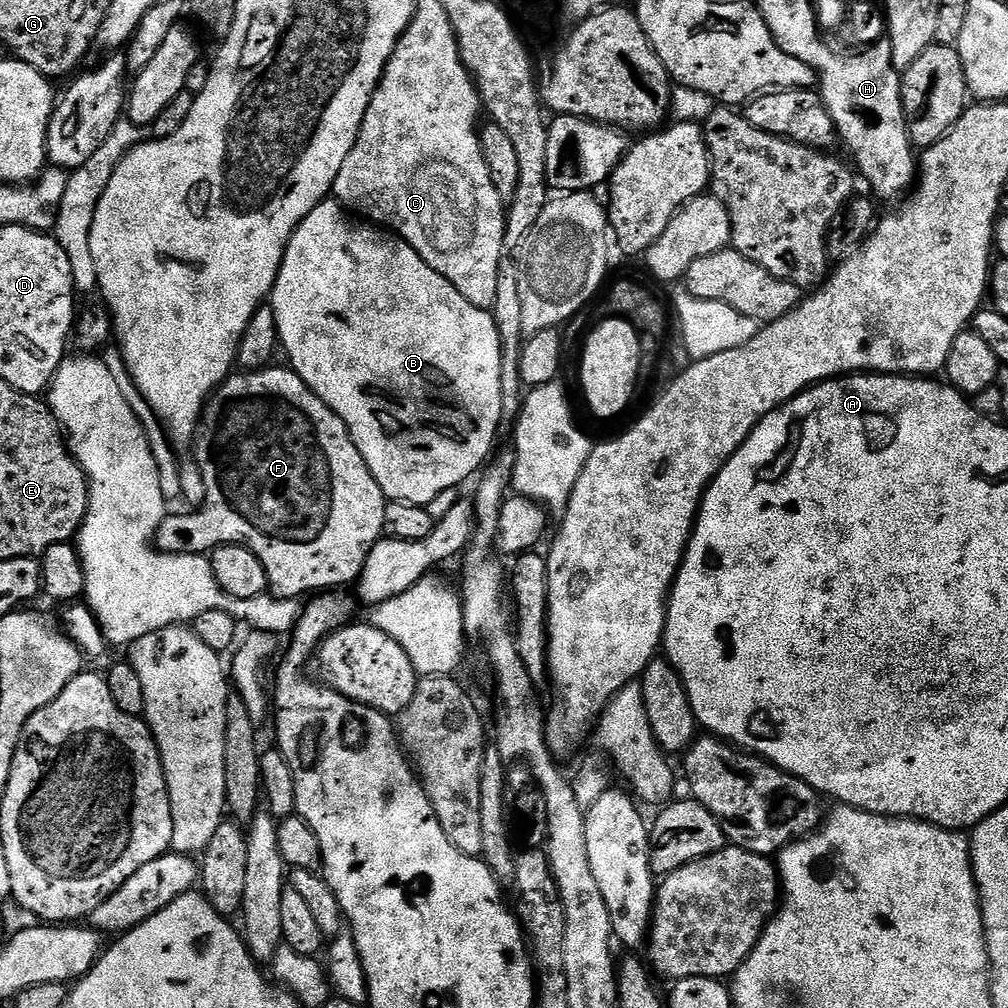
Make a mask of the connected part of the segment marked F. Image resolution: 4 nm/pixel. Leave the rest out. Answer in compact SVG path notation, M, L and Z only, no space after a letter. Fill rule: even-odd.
M274 367L237 371L229 375L228 379L212 393L202 417L203 423L199 425L198 435L194 440L194 449L196 448L194 458L204 476L206 498L198 510L188 510L192 512L186 514L165 515L156 531L154 544L161 552L171 552L173 556L198 556L211 553L213 548L218 548L221 544L240 544L243 548L249 548L262 562L268 579L268 592L282 600L295 600L307 597L309 594L320 594L325 590L343 589L340 587L350 583L351 580L352 583L359 581L360 571L364 568L370 550L376 545L376 541L384 536L386 497L378 486L374 474L370 474L370 466L366 466L358 446L354 446L348 427L344 425L342 418L338 418L338 414L334 414L334 410L330 410L330 406L326 406L326 402L322 402L322 398L318 398L318 394L314 394L314 390L310 390L310 386L306 386L306 382L302 382L302 378L297 372L292 371L291 367Z

